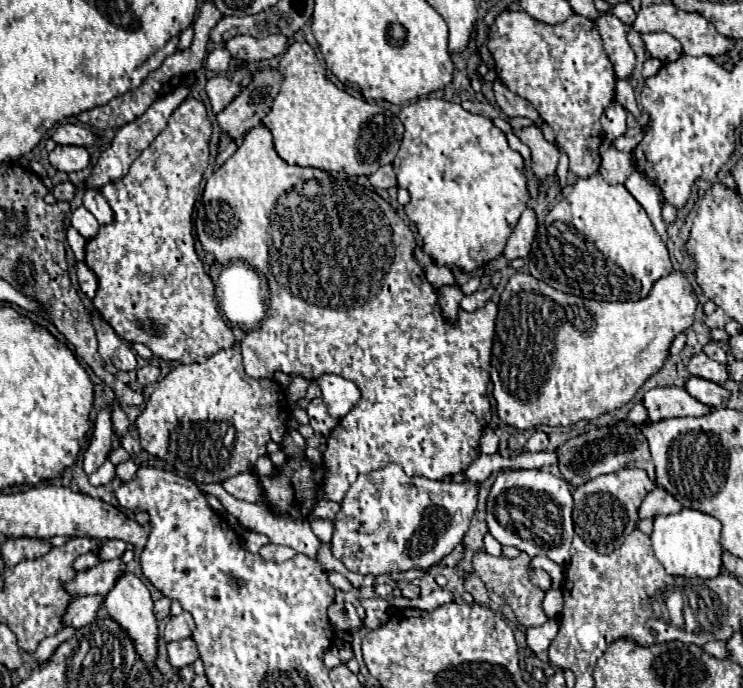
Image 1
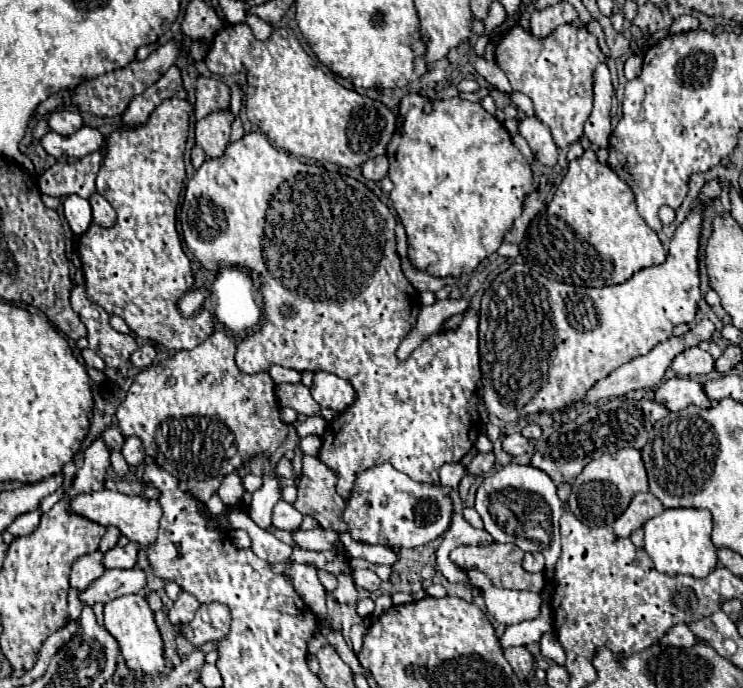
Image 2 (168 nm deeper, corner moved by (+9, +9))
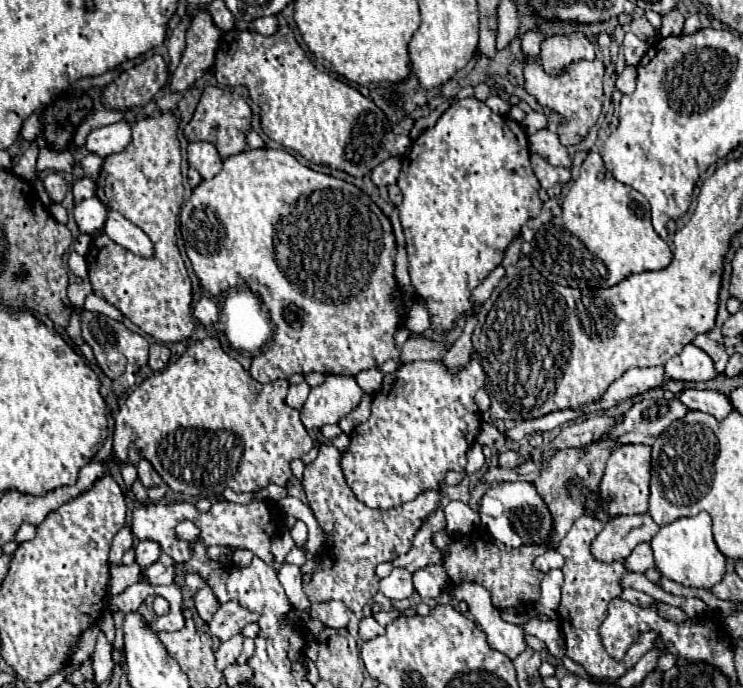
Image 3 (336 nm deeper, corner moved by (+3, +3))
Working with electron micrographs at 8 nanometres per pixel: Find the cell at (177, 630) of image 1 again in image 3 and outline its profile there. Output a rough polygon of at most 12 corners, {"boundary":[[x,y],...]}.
{"boundary":[[209,586],[195,594],[195,610],[205,622],[219,608]]}

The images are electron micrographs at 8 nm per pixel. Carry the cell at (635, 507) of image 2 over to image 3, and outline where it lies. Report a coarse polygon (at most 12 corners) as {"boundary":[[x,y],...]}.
{"boundary":[[649,514],[617,516],[593,540],[593,558],[625,560],[651,542]]}

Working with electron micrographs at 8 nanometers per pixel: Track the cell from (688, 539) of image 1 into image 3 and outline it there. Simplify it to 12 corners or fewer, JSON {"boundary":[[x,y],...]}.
{"boundary":[[711,516],[677,518],[651,540],[657,570],[691,588],[725,576]]}

